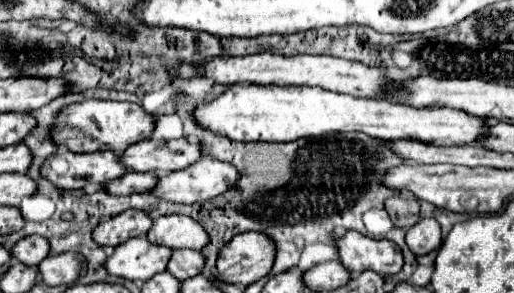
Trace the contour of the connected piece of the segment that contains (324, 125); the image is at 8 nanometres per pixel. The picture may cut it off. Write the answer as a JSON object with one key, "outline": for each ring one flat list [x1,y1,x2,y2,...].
{"outline":[[237,83,229,85,221,95,191,111,193,121,229,137,233,141,297,141,301,137,315,137,325,133,361,131,375,139,417,139,433,145,467,145,473,143,487,121,467,115,457,109,415,109,395,105,385,99,357,99,339,95,317,87,303,85,255,85]]}

